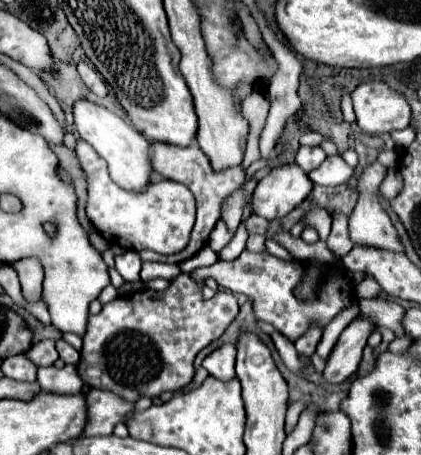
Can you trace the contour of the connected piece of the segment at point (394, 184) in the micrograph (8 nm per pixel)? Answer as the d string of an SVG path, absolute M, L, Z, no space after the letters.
M389 168L387 175L380 186L382 196L390 200L400 193L403 185L403 179L397 168Z

